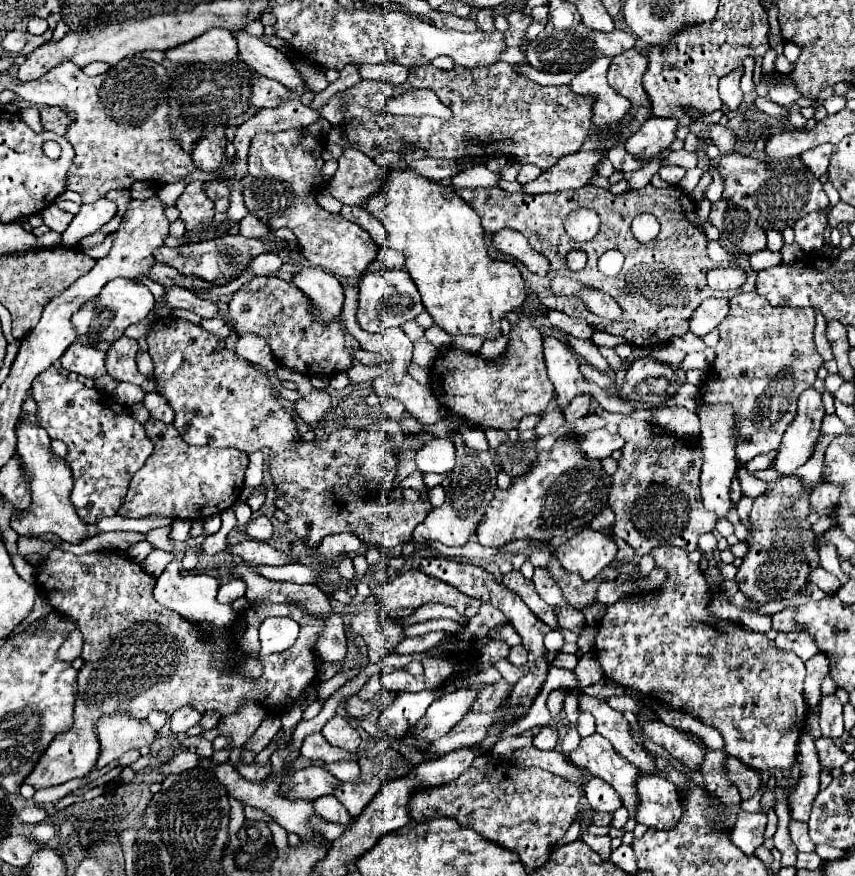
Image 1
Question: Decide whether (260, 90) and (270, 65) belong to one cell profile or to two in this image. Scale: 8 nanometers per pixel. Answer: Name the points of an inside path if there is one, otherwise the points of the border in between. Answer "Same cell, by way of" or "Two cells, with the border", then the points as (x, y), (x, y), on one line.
Two cells, with the border (254, 70), (265, 77), (270, 77), (282, 83), (288, 90)

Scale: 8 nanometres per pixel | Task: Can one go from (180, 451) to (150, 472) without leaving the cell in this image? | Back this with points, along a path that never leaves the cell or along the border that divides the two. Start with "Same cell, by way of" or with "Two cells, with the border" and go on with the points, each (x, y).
Same cell, by way of (151, 465)

